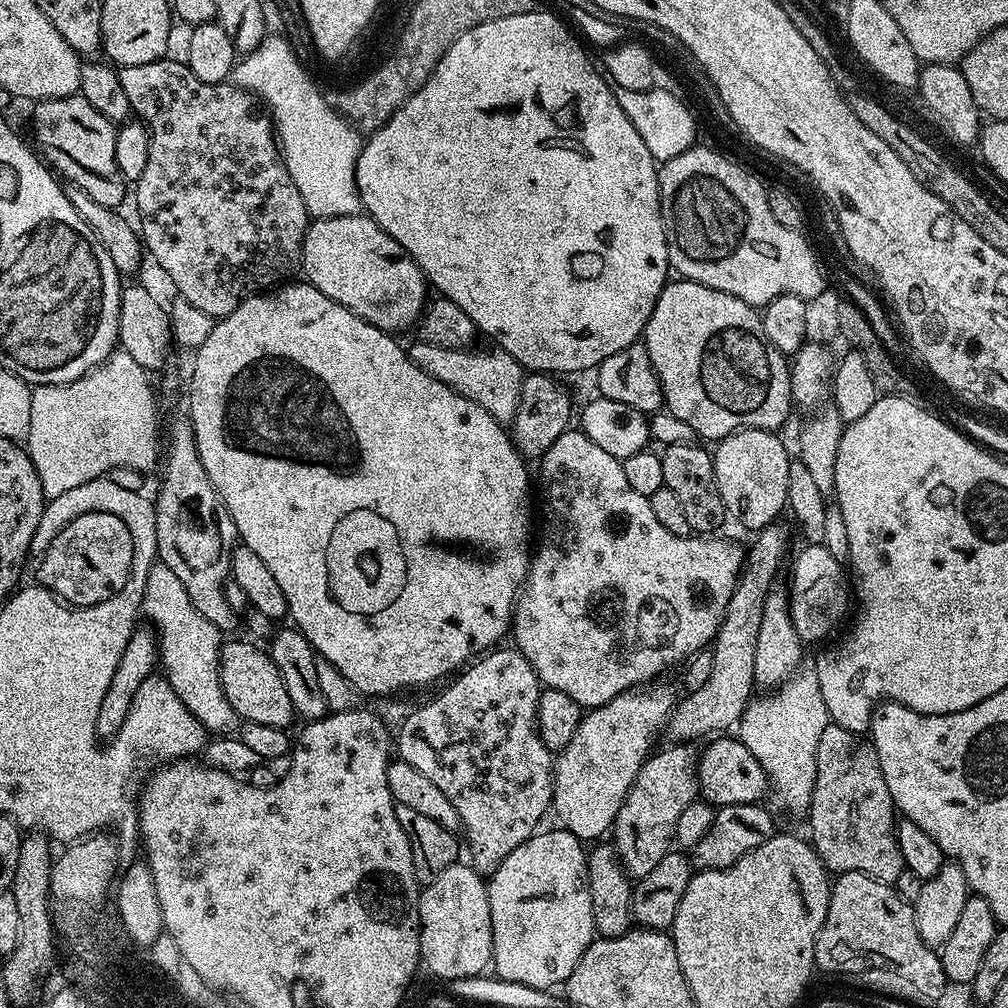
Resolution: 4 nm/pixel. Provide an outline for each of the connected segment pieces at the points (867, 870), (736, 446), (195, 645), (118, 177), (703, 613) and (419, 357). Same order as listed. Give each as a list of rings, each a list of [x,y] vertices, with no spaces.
[[[831,722],[826,730],[822,730],[822,738],[818,738],[816,751],[816,781],[806,815],[808,828],[812,831],[810,843],[829,873],[861,872],[876,880],[881,880],[884,876],[893,876],[896,880],[898,874],[906,870],[902,850],[898,850],[896,841],[898,809],[892,801],[890,786],[886,786],[886,774],[882,774],[878,750],[871,739],[865,738],[861,733],[851,732]]]
[[[742,428],[730,434],[715,445],[712,461],[714,462],[714,478],[718,486],[718,494],[722,494],[724,511],[732,516],[744,528],[759,530],[767,524],[777,523],[780,511],[785,511],[788,503],[788,479],[790,478],[790,455],[784,449],[776,432],[767,432],[757,428]]]
[[[159,562],[153,564],[144,587],[142,612],[145,617],[148,615],[152,619],[151,627],[158,637],[160,649],[159,663],[165,668],[166,679],[174,686],[178,698],[186,702],[190,714],[194,714],[194,718],[198,718],[198,722],[202,722],[209,733],[235,733],[241,719],[234,706],[226,702],[220,681],[222,633],[206,622],[198,610],[194,610],[182,582],[178,582],[170,566]]]
[[[80,94],[63,96],[53,100],[41,100],[33,108],[36,109],[32,112],[32,132],[36,135],[37,145],[35,144],[35,147],[38,149],[39,155],[68,184],[86,190],[86,194],[90,194],[90,198],[94,198],[94,202],[117,209],[126,193],[126,181],[123,174],[118,170],[118,162],[114,162],[114,142],[116,141],[117,125],[107,120]]]
[[[579,430],[564,432],[554,442],[554,446],[546,449],[539,457],[538,464],[544,469],[540,472],[540,480],[544,483],[544,517],[538,520],[538,536],[540,545],[535,545],[528,565],[528,579],[517,599],[512,618],[511,635],[516,635],[515,647],[534,666],[541,685],[544,688],[562,690],[574,698],[581,709],[591,710],[610,702],[618,694],[631,692],[633,688],[647,686],[663,674],[667,668],[683,665],[697,652],[707,649],[715,641],[716,631],[724,621],[724,611],[728,608],[730,598],[736,589],[736,581],[746,559],[745,549],[739,548],[732,540],[716,540],[720,538],[701,538],[699,535],[679,536],[670,534],[658,518],[654,518],[654,510],[650,510],[650,502],[646,496],[638,494],[638,490],[630,490],[630,482],[626,482],[626,470],[623,463],[614,458],[614,454],[606,454],[602,446],[590,442],[590,438]]]
[[[423,342],[415,343],[409,343],[406,351],[418,370],[426,370],[426,374],[450,386],[450,390],[462,394],[462,398],[470,398],[470,402],[482,406],[482,410],[486,410],[486,414],[493,416],[500,424],[511,425],[518,410],[520,387],[526,372],[509,352],[495,346],[489,347],[489,352],[476,352],[472,348],[447,348]]]

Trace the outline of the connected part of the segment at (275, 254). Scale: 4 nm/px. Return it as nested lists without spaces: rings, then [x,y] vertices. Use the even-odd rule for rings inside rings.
[[[165,58],[146,62],[146,66],[120,68],[117,76],[122,84],[122,90],[129,99],[131,111],[144,121],[150,134],[150,159],[146,162],[146,170],[142,170],[142,178],[134,181],[134,193],[137,196],[138,214],[140,215],[138,231],[147,255],[156,258],[159,265],[174,278],[179,297],[190,302],[190,305],[197,307],[198,310],[202,310],[202,313],[219,318],[229,316],[248,296],[271,290],[281,282],[287,281],[291,277],[288,275],[295,268],[297,271],[298,265],[301,263],[304,236],[308,233],[310,217],[306,210],[306,202],[302,202],[302,194],[298,194],[298,186],[294,186],[294,178],[290,178],[290,174],[286,170],[274,121],[266,111],[260,97],[255,92],[239,88],[234,82],[223,84],[202,82],[202,78],[197,78],[189,70],[183,59]]]

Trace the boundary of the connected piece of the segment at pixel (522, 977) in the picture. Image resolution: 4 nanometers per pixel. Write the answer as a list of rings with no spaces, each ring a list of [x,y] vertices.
[[[556,826],[553,832],[544,831],[545,830],[537,831],[536,835],[531,836],[526,842],[522,842],[522,846],[518,846],[518,850],[510,850],[510,854],[506,854],[502,866],[498,866],[498,870],[493,872],[490,879],[487,881],[490,918],[492,919],[492,937],[494,938],[491,967],[494,969],[494,972],[496,968],[495,975],[499,977],[499,979],[510,982],[511,984],[521,984],[527,988],[552,990],[555,989],[555,984],[563,985],[568,981],[570,974],[574,970],[574,966],[578,966],[582,954],[591,946],[594,939],[594,929],[592,926],[590,890],[588,889],[588,858],[585,845],[574,833],[569,832],[568,829],[563,826]]]

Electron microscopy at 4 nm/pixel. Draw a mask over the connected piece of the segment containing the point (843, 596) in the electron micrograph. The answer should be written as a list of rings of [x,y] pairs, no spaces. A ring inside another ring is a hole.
[[[808,544],[792,564],[790,603],[794,630],[801,641],[824,640],[844,620],[850,604],[850,580],[841,561],[830,554],[823,544]]]

